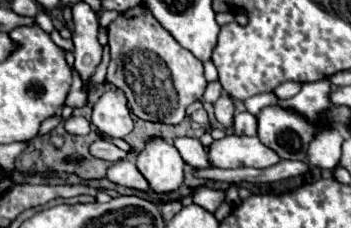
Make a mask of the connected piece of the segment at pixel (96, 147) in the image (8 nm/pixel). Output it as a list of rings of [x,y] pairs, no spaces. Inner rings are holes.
[[[96,140],[96,142],[90,146],[90,152],[92,152],[96,158],[108,160],[108,162],[118,162],[118,160],[122,160],[122,158],[128,156],[128,152],[120,150],[118,146],[114,146],[112,142],[106,142],[106,140]]]

